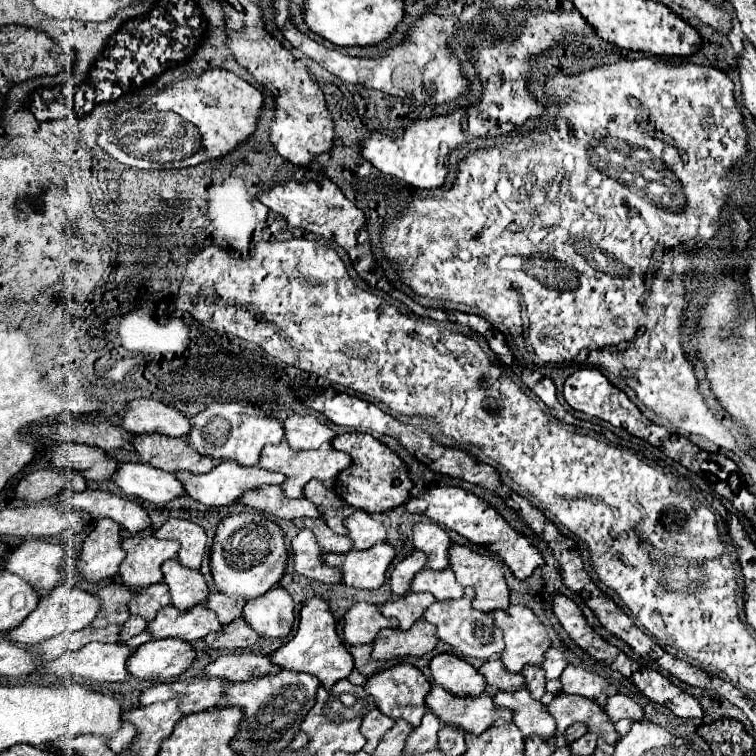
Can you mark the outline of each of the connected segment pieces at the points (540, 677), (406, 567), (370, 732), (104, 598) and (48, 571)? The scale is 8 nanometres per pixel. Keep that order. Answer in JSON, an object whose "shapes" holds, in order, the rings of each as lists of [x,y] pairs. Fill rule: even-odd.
{"shapes":[[[[526,667],[522,669],[522,675],[526,679],[526,689],[530,691],[530,695],[540,701],[540,697],[546,693],[544,685],[546,685],[546,679],[544,679],[544,669],[542,667]]],[[[414,551],[414,553],[410,553],[410,557],[402,559],[402,561],[394,567],[394,571],[392,571],[392,575],[390,575],[392,593],[398,595],[398,597],[402,597],[402,595],[410,589],[410,579],[412,579],[418,571],[424,569],[424,563],[426,563],[426,555],[422,555],[422,553],[418,553],[418,551]]],[[[372,709],[364,719],[362,719],[362,725],[360,725],[360,731],[362,735],[366,737],[366,745],[364,745],[364,751],[366,753],[374,753],[376,745],[380,743],[382,735],[394,725],[394,719],[382,715],[378,709]]],[[[106,585],[104,589],[100,589],[98,593],[100,599],[100,611],[96,615],[96,621],[92,623],[92,627],[106,627],[106,625],[122,625],[130,613],[128,613],[128,601],[134,595],[134,591],[130,591],[124,585]]],[[[42,539],[24,541],[8,555],[4,569],[20,575],[34,591],[44,595],[62,581],[64,547]]]]}

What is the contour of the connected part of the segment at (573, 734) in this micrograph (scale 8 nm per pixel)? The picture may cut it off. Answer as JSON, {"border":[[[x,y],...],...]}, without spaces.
{"border":[[[574,723],[572,727],[568,727],[568,729],[566,729],[564,739],[566,739],[566,743],[572,743],[572,741],[580,739],[586,731],[588,731],[588,729],[586,729],[586,725],[582,725],[582,723]]]}

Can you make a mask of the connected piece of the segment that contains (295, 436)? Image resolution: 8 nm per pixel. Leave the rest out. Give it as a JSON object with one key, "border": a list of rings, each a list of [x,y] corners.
{"border":[[[292,415],[284,421],[284,437],[294,451],[318,449],[334,439],[334,431],[312,415]]]}

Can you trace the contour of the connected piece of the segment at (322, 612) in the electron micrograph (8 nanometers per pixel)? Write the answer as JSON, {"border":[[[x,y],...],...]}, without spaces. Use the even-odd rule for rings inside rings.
{"border":[[[312,597],[310,601],[306,601],[306,605],[300,611],[300,627],[298,627],[296,635],[286,645],[276,649],[270,655],[270,659],[280,669],[308,673],[308,675],[318,677],[326,691],[330,691],[336,681],[346,679],[354,669],[352,655],[348,653],[346,645],[336,635],[336,621],[334,621],[334,617],[330,613],[330,607],[320,597]]]}

